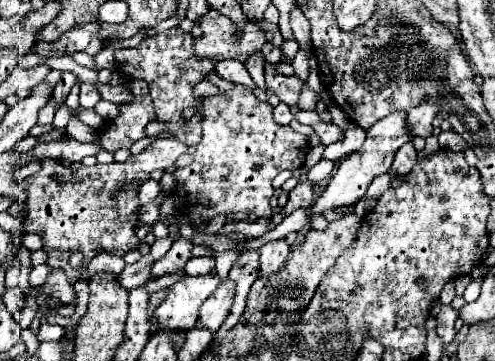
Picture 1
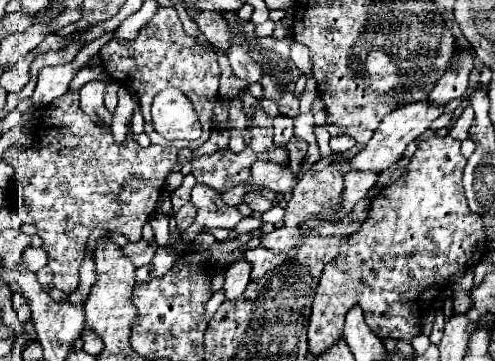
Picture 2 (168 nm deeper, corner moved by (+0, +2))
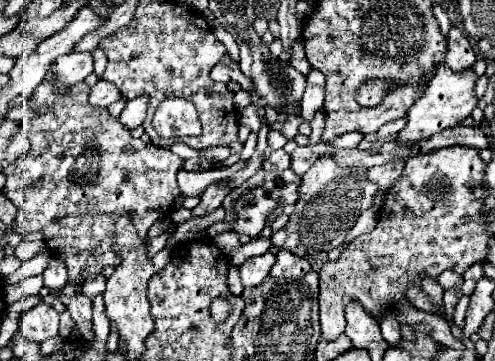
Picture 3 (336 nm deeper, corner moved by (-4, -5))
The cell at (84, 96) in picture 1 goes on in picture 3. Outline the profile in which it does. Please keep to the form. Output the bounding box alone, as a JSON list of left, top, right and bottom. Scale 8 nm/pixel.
[90,80,120,108]

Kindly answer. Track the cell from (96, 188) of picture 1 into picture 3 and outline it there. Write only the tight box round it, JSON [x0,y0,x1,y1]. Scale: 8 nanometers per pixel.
[2,76,184,290]

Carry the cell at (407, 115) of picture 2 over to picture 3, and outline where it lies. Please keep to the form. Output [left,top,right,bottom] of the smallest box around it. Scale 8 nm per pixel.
[396,64,478,144]

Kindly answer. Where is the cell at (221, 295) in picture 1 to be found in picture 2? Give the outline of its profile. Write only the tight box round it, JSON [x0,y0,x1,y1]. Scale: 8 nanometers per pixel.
[224,257,252,301]

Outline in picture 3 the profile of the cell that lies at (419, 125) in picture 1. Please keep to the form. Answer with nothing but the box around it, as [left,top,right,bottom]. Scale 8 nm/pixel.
[444,26,476,72]

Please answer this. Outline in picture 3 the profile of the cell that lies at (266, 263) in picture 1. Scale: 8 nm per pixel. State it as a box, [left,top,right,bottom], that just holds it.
[272,154,376,260]

